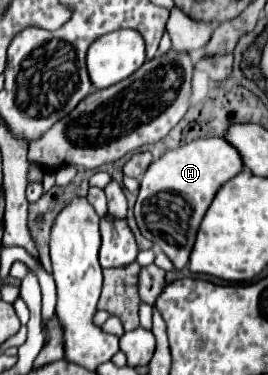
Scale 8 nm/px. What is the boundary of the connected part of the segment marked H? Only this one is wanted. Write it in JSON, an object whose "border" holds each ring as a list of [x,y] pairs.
{"border":[[[224,137],[196,139],[174,151],[166,151],[148,167],[140,183],[134,215],[142,235],[160,245],[176,269],[184,269],[206,209],[212,205],[218,189],[234,179],[242,169],[244,161],[238,149]]]}

